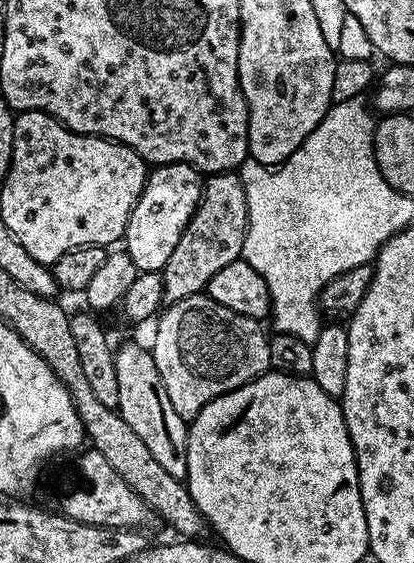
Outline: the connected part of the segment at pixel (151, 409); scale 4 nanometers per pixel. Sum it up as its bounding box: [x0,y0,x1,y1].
[115,346,188,480]

